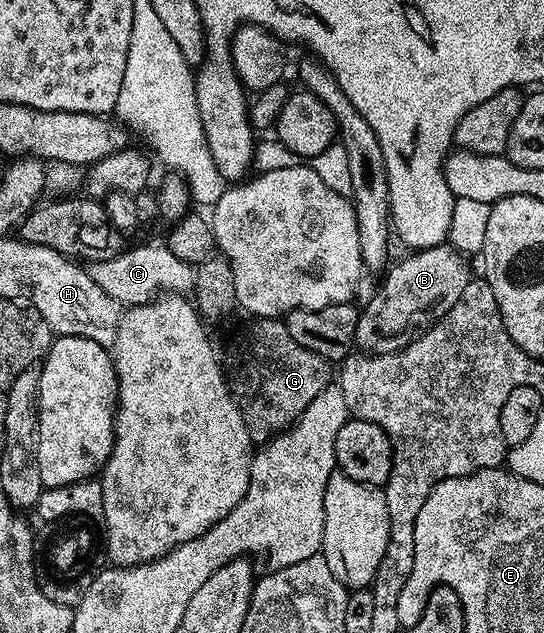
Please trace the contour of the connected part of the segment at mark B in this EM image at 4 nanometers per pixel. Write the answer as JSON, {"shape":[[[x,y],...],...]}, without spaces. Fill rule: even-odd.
{"shape":[[[451,244],[432,246],[406,253],[402,262],[394,261],[384,271],[385,279],[373,299],[359,310],[356,345],[370,354],[394,354],[422,333],[424,324],[437,321],[438,312],[453,306],[471,280],[470,259]]]}

